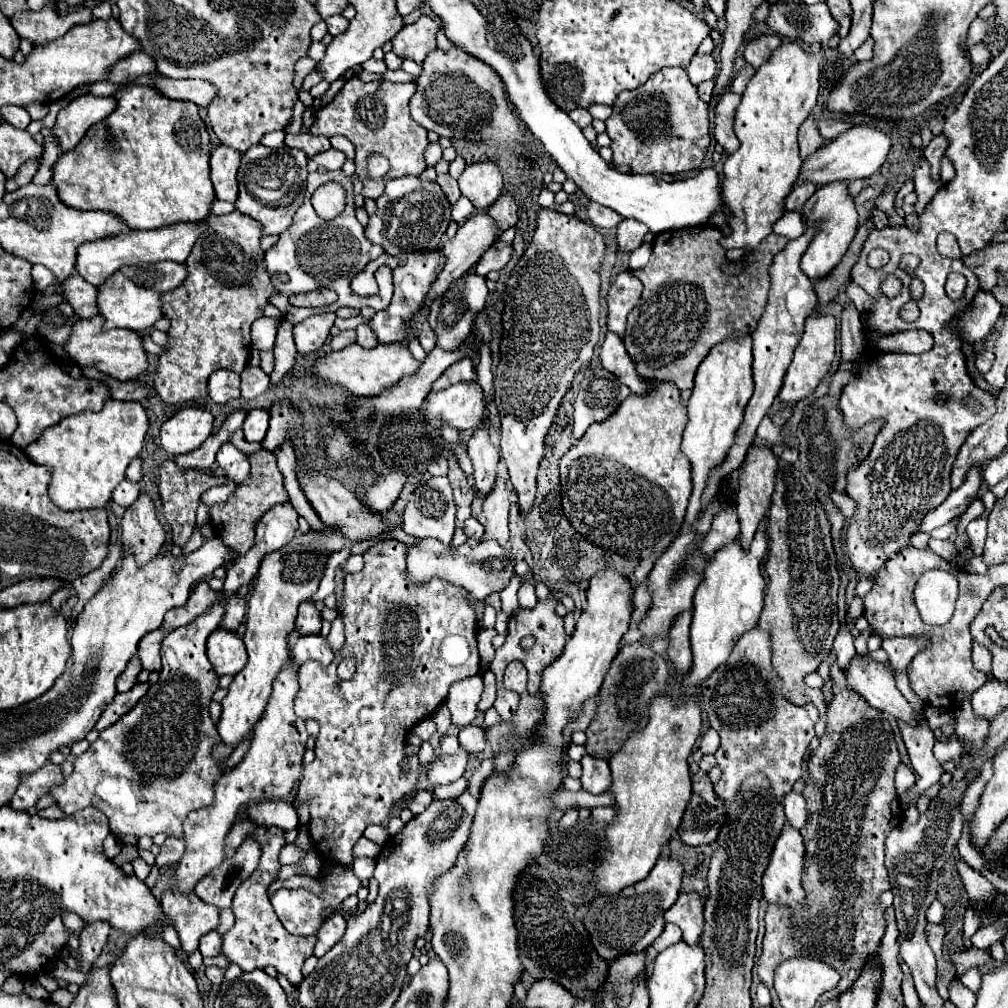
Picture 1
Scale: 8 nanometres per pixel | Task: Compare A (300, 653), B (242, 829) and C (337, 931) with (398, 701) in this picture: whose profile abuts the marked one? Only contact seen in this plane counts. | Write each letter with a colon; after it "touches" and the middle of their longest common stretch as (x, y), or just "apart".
A: touches (317, 663)
B: touches (283, 924)
C: touches (321, 925)

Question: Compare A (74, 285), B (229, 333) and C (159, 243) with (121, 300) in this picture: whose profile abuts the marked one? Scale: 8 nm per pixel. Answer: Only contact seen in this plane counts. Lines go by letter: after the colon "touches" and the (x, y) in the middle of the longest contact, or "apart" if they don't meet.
A: touches (96, 301)
B: touches (161, 305)
C: touches (107, 279)

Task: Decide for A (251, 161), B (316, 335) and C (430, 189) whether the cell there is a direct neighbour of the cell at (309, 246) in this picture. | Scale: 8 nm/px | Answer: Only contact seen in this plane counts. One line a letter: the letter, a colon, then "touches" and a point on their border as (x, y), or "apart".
A: touches (299, 206)
B: touches (314, 315)
C: touches (373, 241)

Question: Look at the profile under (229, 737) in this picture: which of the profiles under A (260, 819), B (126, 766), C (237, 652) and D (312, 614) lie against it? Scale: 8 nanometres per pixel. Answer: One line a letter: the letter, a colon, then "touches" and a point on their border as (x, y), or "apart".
A: apart
B: touches (219, 734)
C: touches (246, 657)
D: touches (297, 610)

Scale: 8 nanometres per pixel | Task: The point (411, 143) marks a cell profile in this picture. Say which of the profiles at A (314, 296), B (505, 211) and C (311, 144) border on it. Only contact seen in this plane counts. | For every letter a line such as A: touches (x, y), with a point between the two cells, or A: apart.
A: apart
B: apart
C: touches (319, 134)

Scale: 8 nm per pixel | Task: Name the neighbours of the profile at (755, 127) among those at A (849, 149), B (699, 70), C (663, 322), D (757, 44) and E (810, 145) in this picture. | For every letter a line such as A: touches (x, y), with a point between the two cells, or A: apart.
A: touches (798, 173)
B: apart
C: touches (759, 242)
D: touches (770, 55)
E: touches (796, 137)

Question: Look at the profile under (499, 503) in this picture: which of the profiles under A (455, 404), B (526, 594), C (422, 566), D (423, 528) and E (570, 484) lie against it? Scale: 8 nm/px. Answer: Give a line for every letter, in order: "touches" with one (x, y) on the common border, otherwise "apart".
A: apart
B: apart
C: touches (495, 541)
D: apart
E: apart

